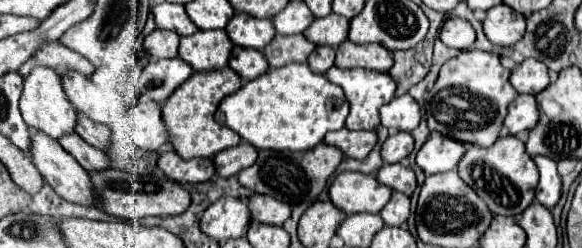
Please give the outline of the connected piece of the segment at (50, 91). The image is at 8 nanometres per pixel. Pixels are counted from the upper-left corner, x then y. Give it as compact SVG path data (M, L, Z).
M36 66L26 78L24 78L24 90L22 90L22 98L20 98L20 112L24 116L24 122L30 128L42 130L52 138L60 138L68 132L74 130L76 124L76 110L72 108L70 100L66 98L62 80L58 78L58 74L52 68L46 66Z

